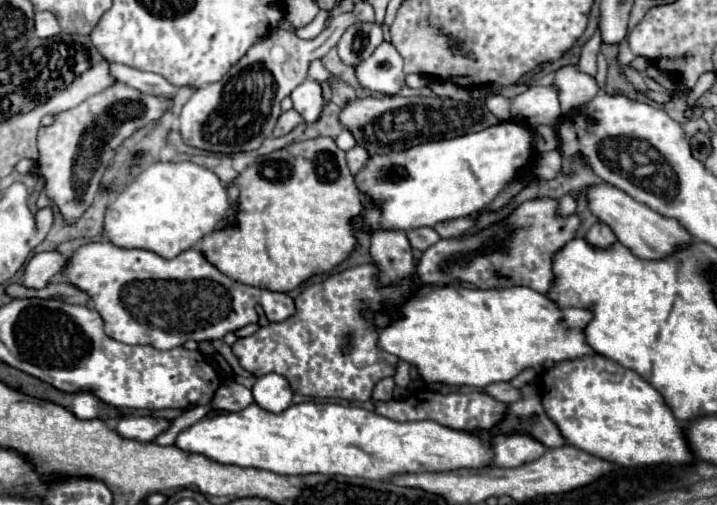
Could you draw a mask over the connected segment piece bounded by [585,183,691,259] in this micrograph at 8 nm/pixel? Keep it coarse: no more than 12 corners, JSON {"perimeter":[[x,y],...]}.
{"perimeter":[[607,183],[585,189],[591,213],[637,257],[691,241],[671,217]]}

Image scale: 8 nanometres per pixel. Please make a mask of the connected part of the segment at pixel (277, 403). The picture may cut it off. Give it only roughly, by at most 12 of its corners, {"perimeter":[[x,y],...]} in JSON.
{"perimeter":[[267,373],[251,387],[255,403],[271,413],[291,405],[285,377]]}

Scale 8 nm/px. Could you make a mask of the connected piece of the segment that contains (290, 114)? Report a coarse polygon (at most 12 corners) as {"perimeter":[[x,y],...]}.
{"perimeter":[[295,109],[281,113],[273,135],[287,135],[303,117]]}

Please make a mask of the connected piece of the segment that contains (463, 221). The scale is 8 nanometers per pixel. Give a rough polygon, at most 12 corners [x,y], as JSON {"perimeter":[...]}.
{"perimeter":[[477,217],[437,223],[443,239],[461,237],[477,225]]}

